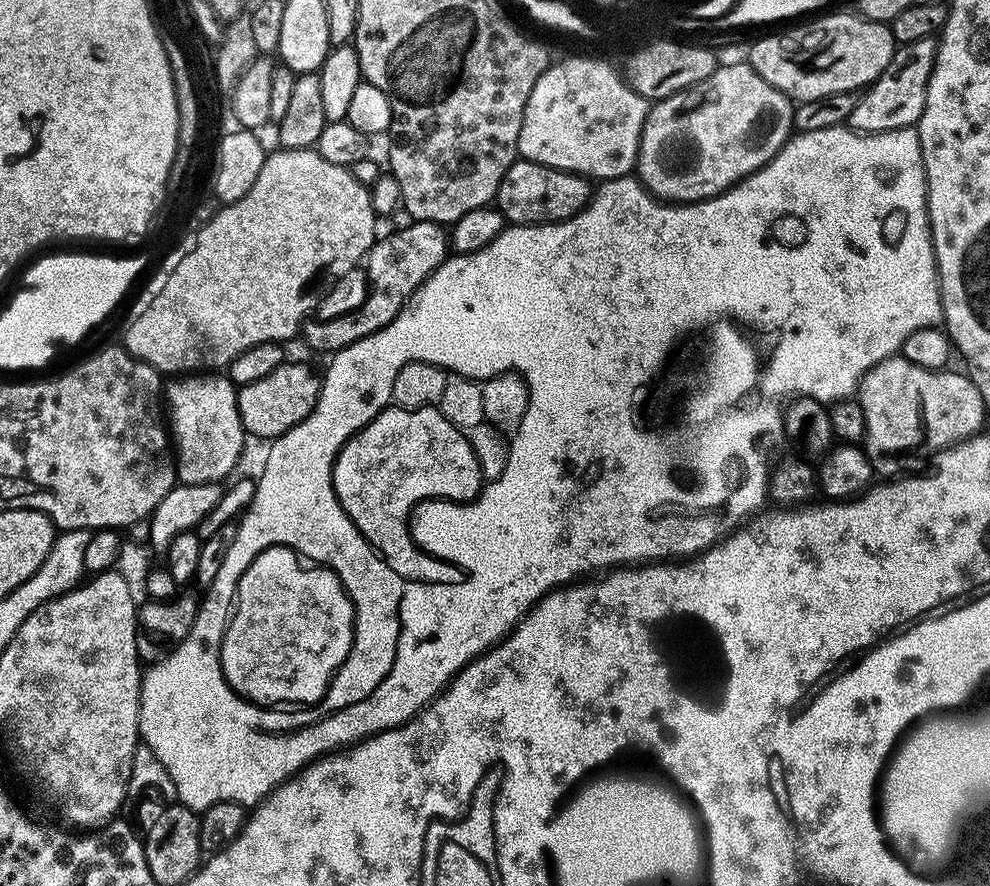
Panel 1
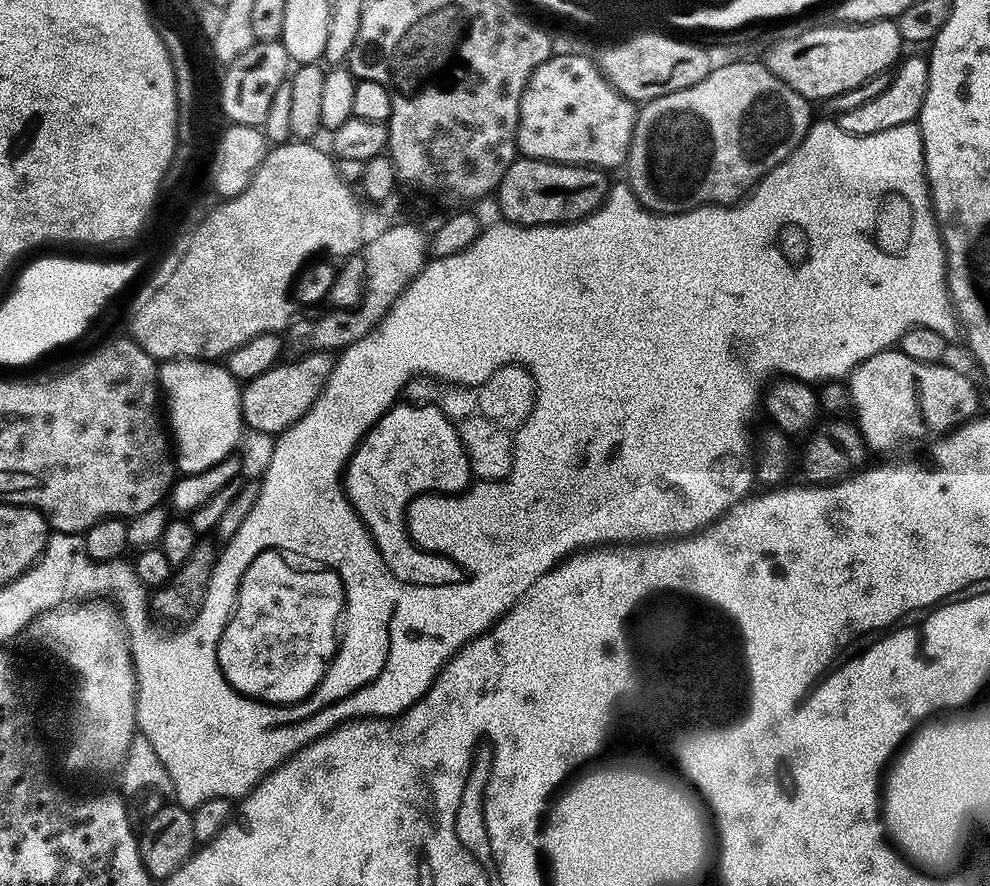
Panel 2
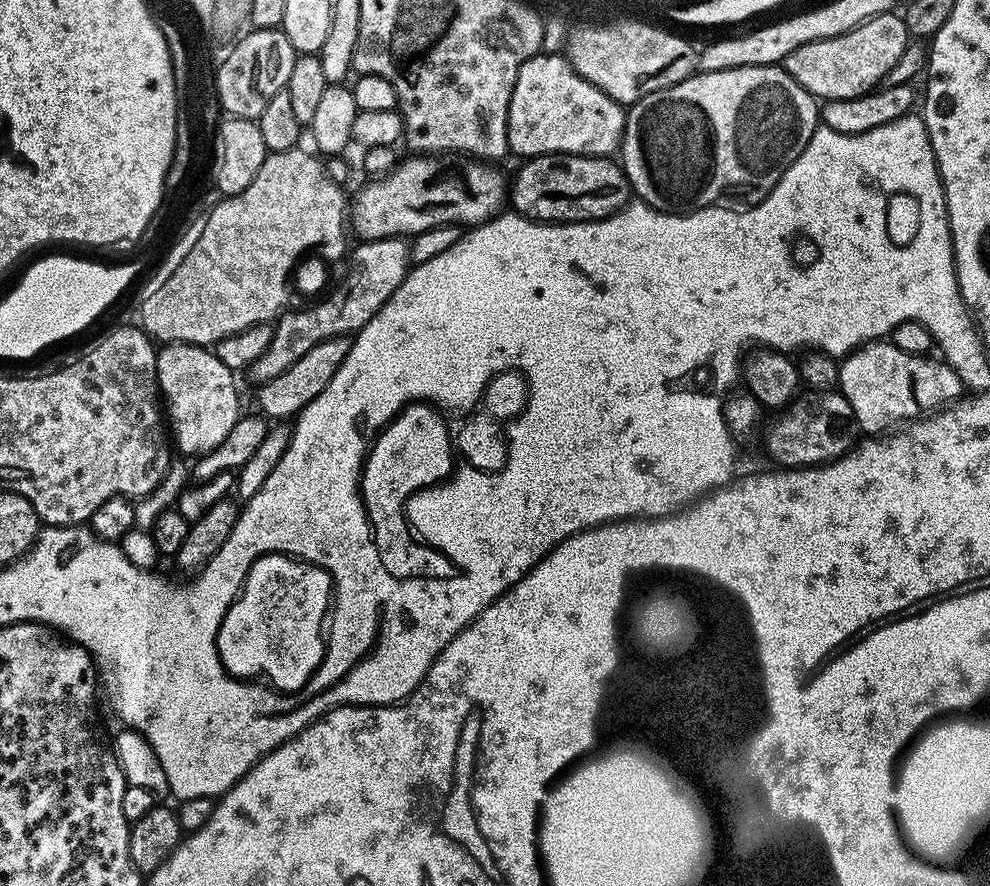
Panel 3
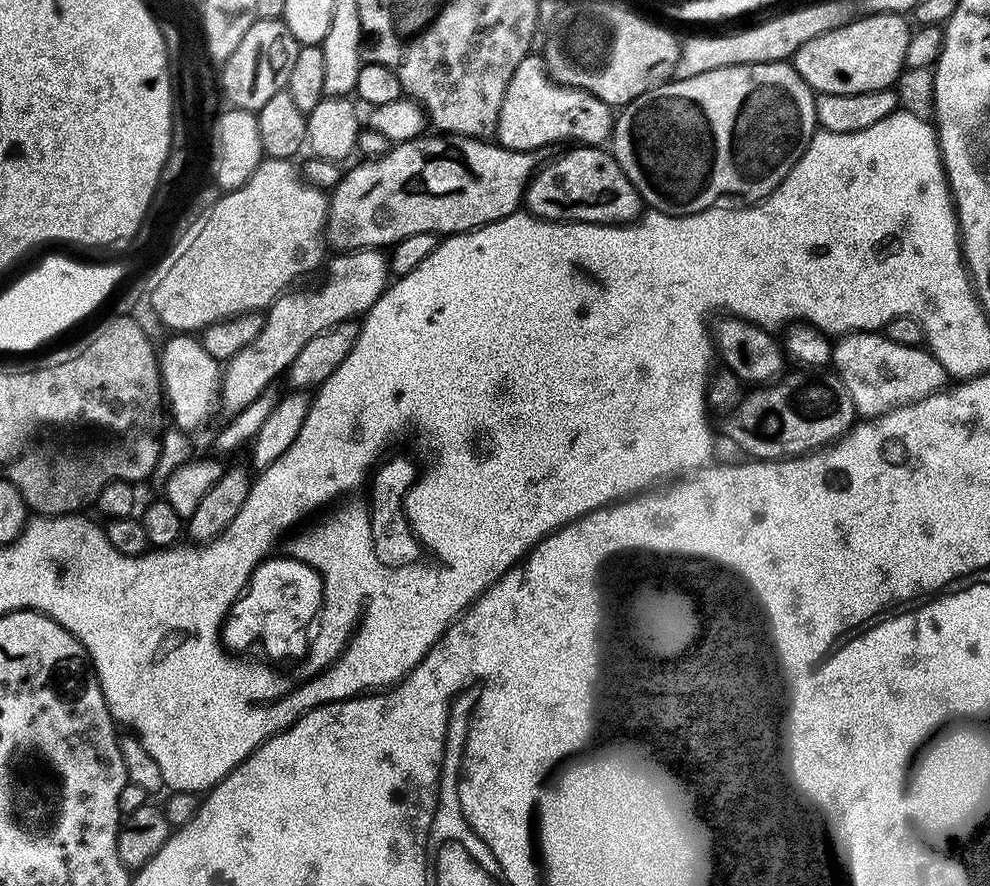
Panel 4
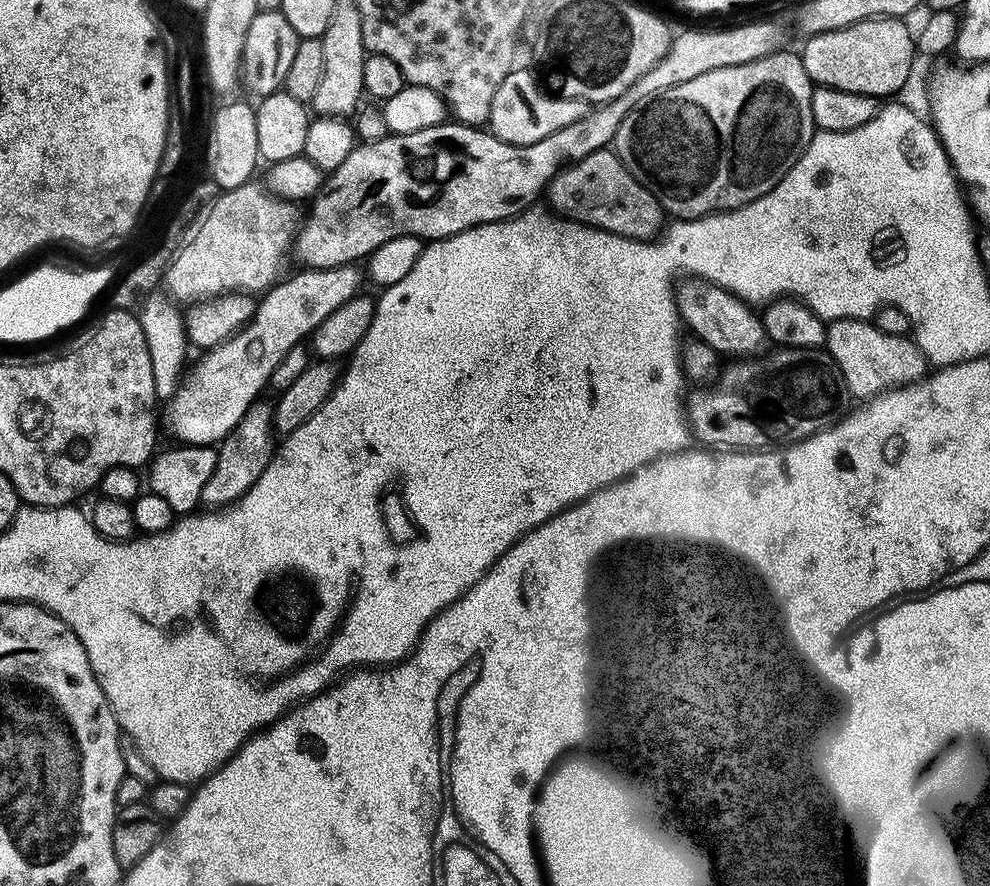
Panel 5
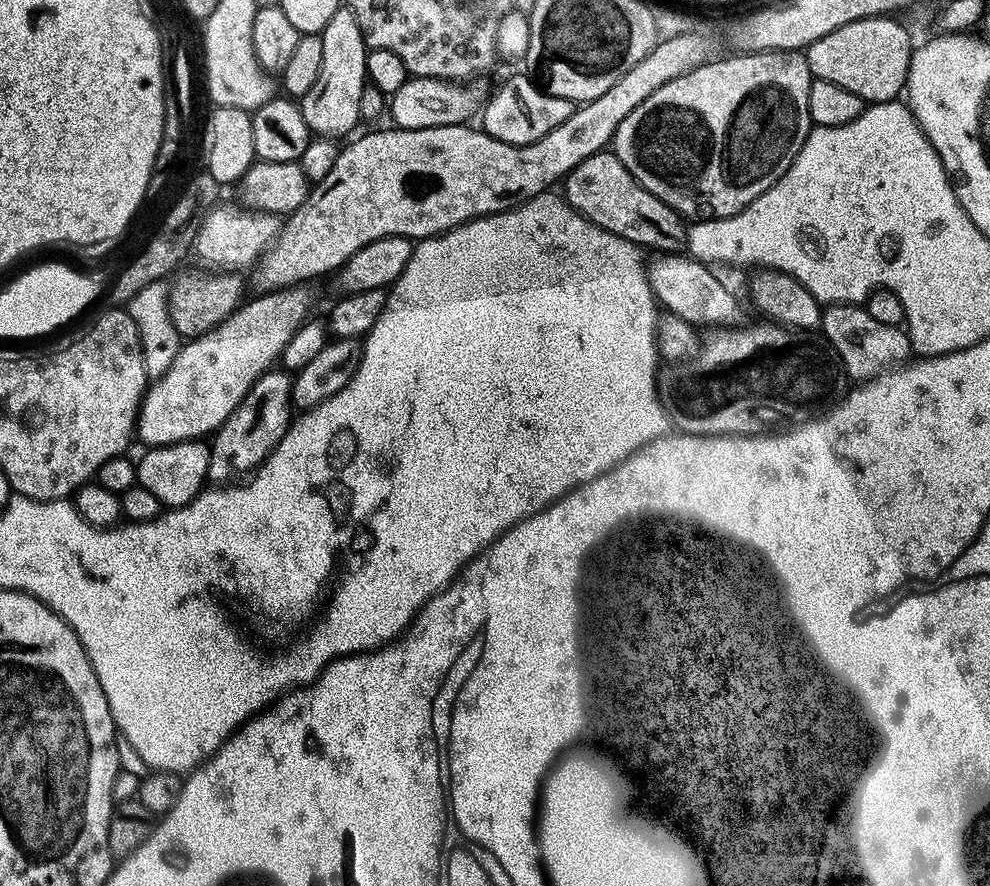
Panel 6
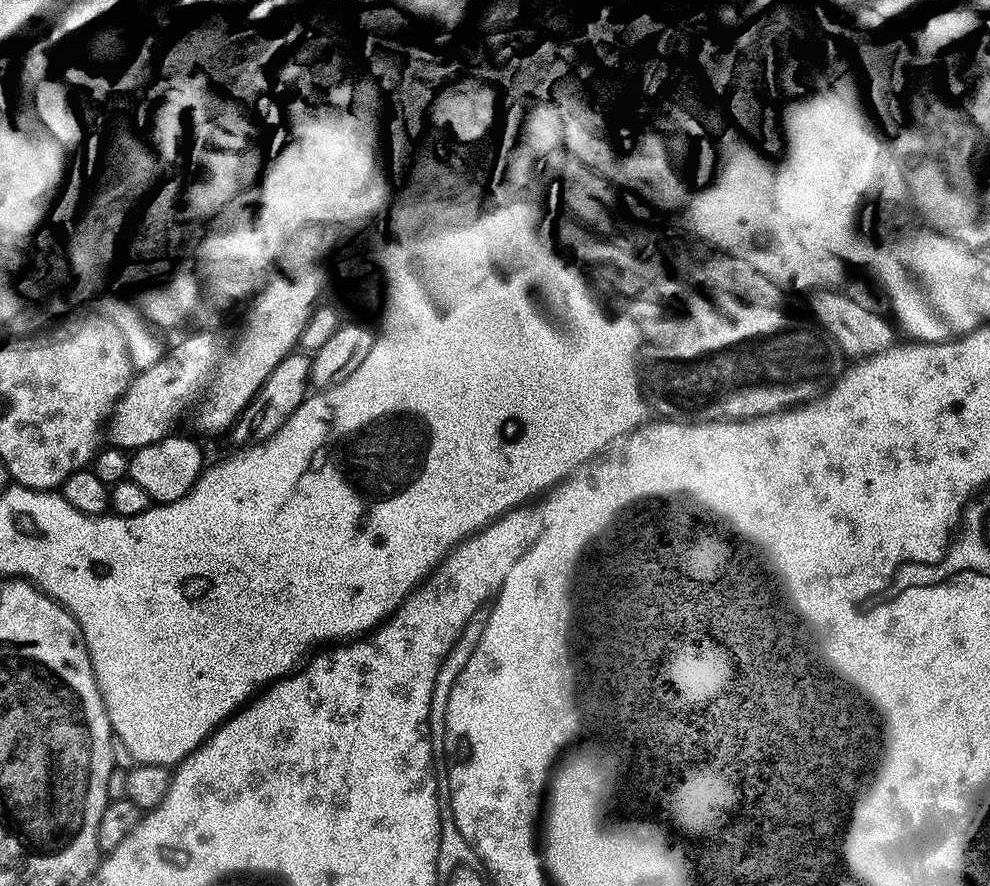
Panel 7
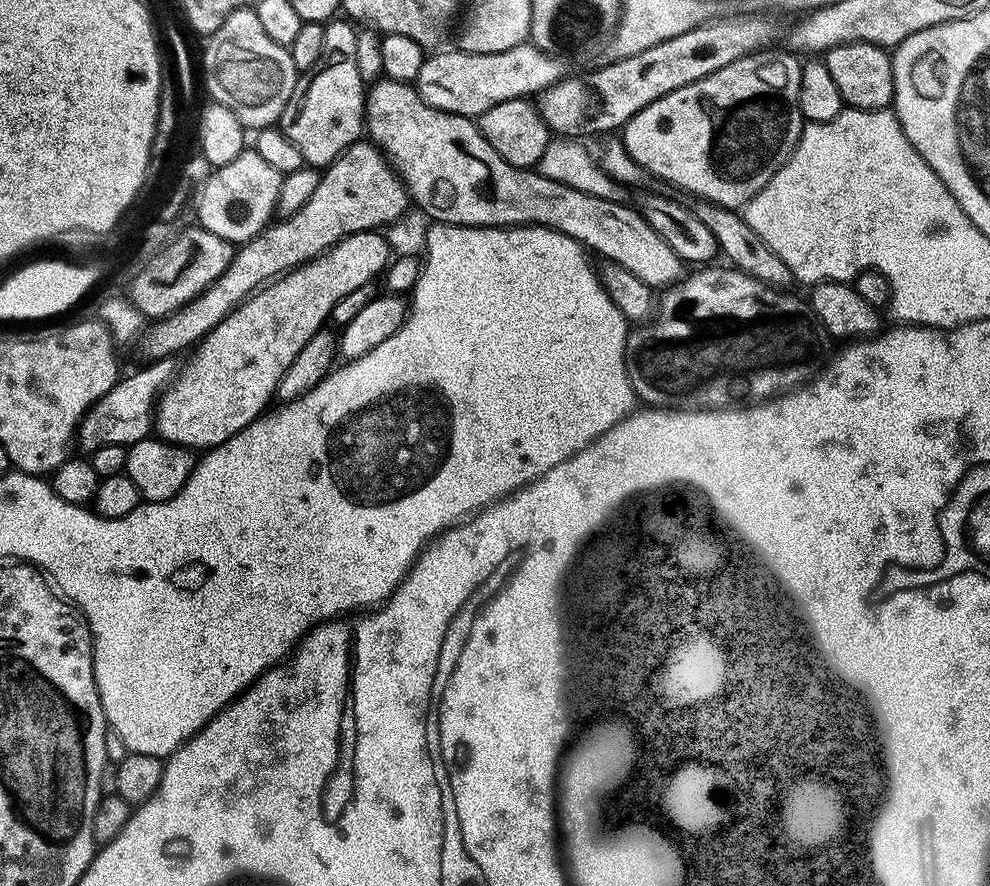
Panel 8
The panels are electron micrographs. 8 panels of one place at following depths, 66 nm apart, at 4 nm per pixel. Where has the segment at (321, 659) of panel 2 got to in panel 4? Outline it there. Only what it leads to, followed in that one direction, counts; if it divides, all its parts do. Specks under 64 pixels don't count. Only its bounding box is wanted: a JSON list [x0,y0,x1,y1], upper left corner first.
[226,556,324,662]

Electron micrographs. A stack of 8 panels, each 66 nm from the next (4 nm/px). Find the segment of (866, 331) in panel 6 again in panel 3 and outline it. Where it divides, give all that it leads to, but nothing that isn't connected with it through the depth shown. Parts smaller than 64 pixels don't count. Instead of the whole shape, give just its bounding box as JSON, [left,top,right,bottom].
[838,339,962,433]

